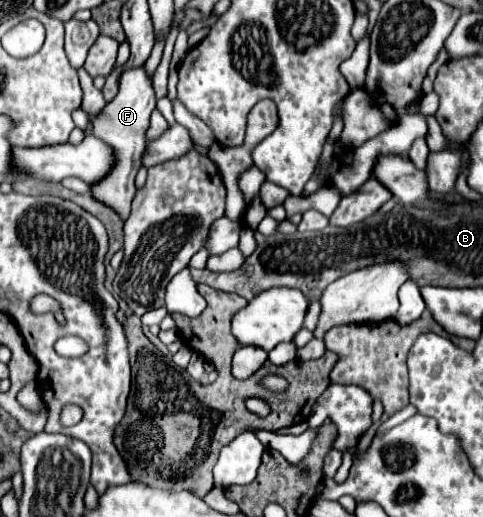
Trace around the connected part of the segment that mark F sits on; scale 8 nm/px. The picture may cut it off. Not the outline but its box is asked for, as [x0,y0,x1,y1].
[91,68,155,222]

